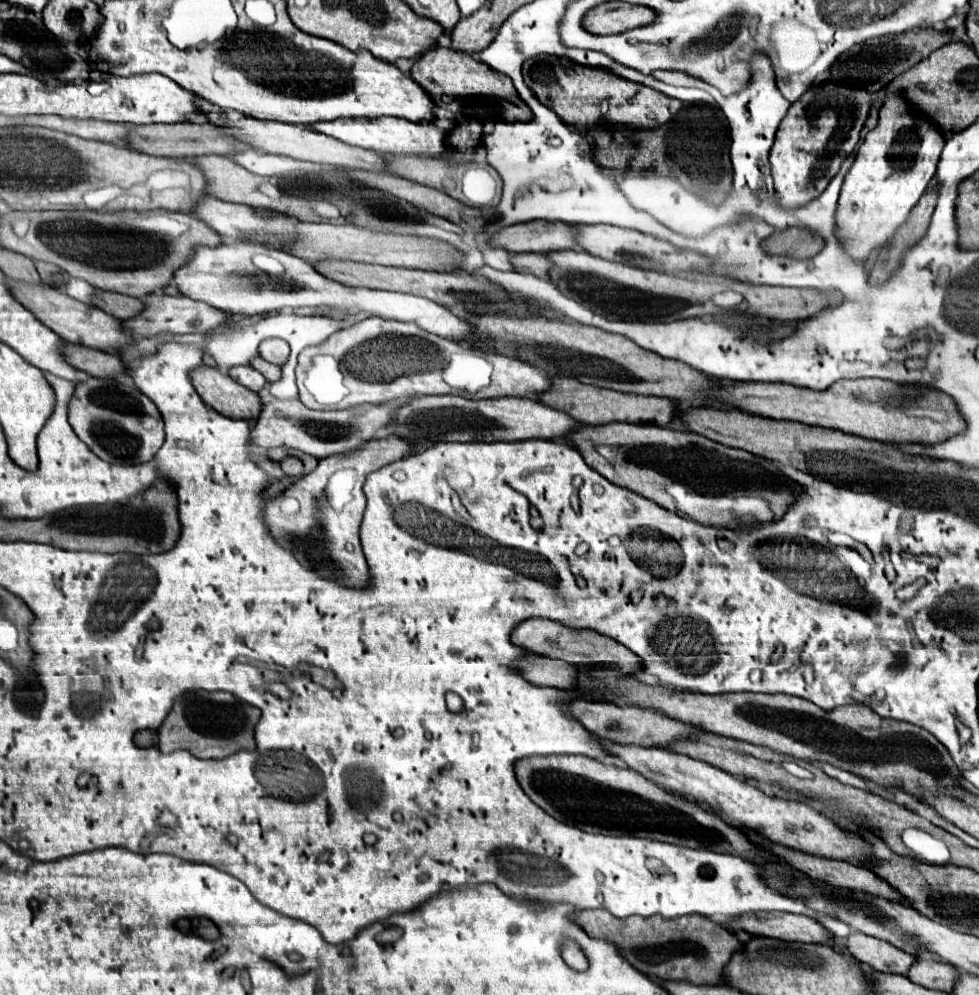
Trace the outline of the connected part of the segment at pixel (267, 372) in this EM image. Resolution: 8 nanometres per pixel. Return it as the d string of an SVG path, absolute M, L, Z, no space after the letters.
M256 357L256 361L252 361L252 367L258 369L270 383L274 383L274 381L278 381L278 379L282 377L280 367L278 367L278 365L272 365L272 363L268 363L268 361L264 361L262 357Z

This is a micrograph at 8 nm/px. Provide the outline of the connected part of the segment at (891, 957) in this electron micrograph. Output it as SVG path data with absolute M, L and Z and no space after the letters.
M858 931L850 933L848 951L852 953L852 957L856 957L856 961L872 967L874 971L882 971L882 973L906 975L908 969L918 959L916 955L910 955L910 953L890 945L888 941L868 937Z

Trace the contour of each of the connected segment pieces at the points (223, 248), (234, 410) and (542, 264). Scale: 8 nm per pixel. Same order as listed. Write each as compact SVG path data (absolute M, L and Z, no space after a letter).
M242 241L220 245L214 249L200 247L196 249L194 259L176 271L174 283L182 295L192 297L196 301L204 301L230 315L256 315L278 311L282 307L302 307L298 303L320 303L322 307L358 309L382 319L416 323L420 329L428 333L452 341L470 339L474 333L472 325L466 319L460 319L450 309L444 309L434 301L406 293L342 285L318 273L304 259L262 243Z
M202 365L192 373L192 381L202 401L218 413L232 419L258 419L262 411L258 393L232 381L232 377L222 375L218 369Z
M516 253L512 257L512 263L516 271L520 273L532 273L538 277L548 277L552 269L552 261L546 253Z

